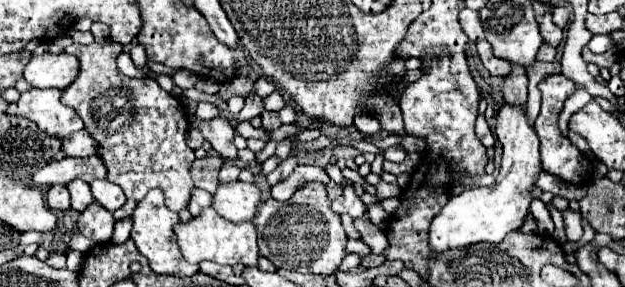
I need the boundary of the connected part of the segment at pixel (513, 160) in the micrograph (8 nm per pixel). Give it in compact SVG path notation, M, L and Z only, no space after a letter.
M505 103L497 115L495 133L503 145L503 161L497 181L491 187L465 189L447 201L441 213L431 221L429 247L433 255L441 255L449 249L469 247L481 241L499 243L509 231L515 231L523 225L523 219L529 213L529 203L533 199L531 187L535 185L535 177L541 171L539 137L529 125L527 107Z

